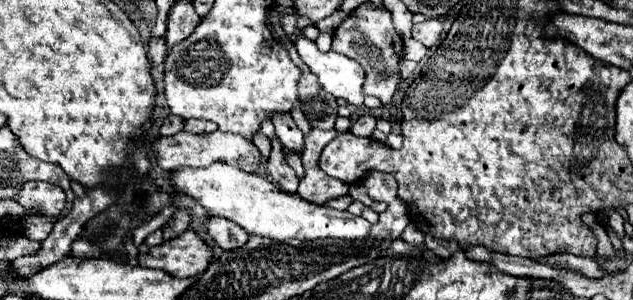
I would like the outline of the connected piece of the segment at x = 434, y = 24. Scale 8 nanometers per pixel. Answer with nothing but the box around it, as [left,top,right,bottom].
[413,20,443,48]

